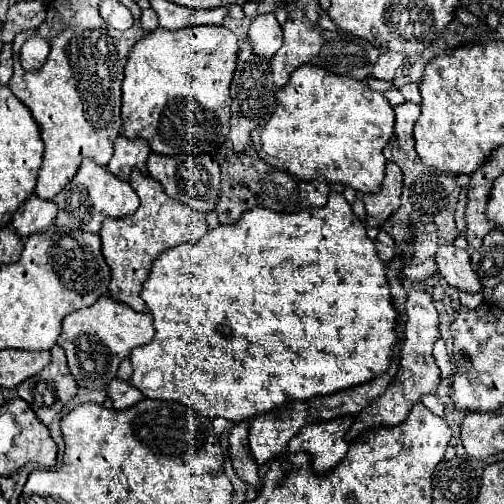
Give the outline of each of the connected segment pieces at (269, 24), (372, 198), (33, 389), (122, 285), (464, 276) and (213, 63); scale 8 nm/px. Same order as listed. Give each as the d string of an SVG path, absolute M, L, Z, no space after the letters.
M274 13L254 17L248 27L248 39L252 43L252 51L260 59L270 59L282 45L282 27Z
M388 163L380 193L370 193L362 197L366 205L366 225L382 227L384 221L400 207L400 193L402 193L402 171L396 163Z
M54 345L50 349L50 355L52 355L50 365L44 367L44 371L40 371L36 377L26 379L16 389L18 395L24 401L28 401L28 405L46 425L52 423L52 419L68 405L68 401L78 391L76 381L68 371L62 347Z
M132 171L130 181L136 189L136 195L140 197L140 207L134 215L126 219L104 219L100 229L100 241L102 255L112 271L110 297L142 313L146 311L146 303L140 299L140 291L144 281L150 277L150 267L154 259L166 249L182 243L196 243L198 239L202 239L202 235L208 231L208 223L204 213L192 211L184 203L170 199L164 193L162 185L152 177L142 175L140 171Z
M442 245L436 253L436 263L440 275L448 285L466 293L484 293L484 285L478 275L472 271L470 253L466 249L458 249L454 245Z
M202 25L202 27L186 27L180 31L168 31L158 27L156 31L148 33L146 37L142 37L134 49L130 51L128 63L124 67L124 81L122 81L122 121L124 121L124 137L128 139L144 139L150 143L150 149L158 155L196 155L196 153L218 153L218 149L224 145L224 141L228 139L230 133L230 105L232 105L232 97L230 97L230 85L236 73L236 63L238 63L238 37L226 29L226 27L216 27L216 25Z

